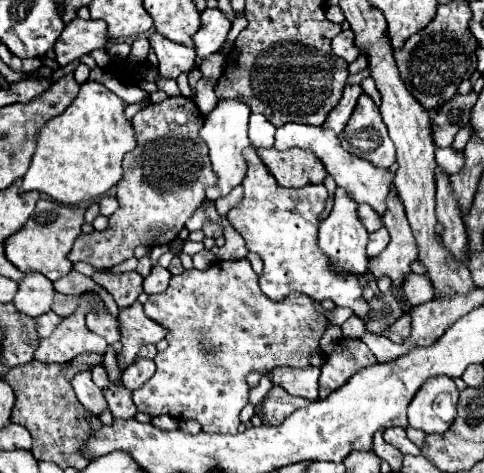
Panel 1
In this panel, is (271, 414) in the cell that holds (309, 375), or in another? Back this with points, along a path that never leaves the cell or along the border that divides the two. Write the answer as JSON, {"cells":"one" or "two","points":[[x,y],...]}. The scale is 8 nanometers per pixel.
{"cells":"two","points":[[273,386],[279,386],[280,388],[283,388],[286,392],[288,392],[288,394],[311,400],[311,402]]}

